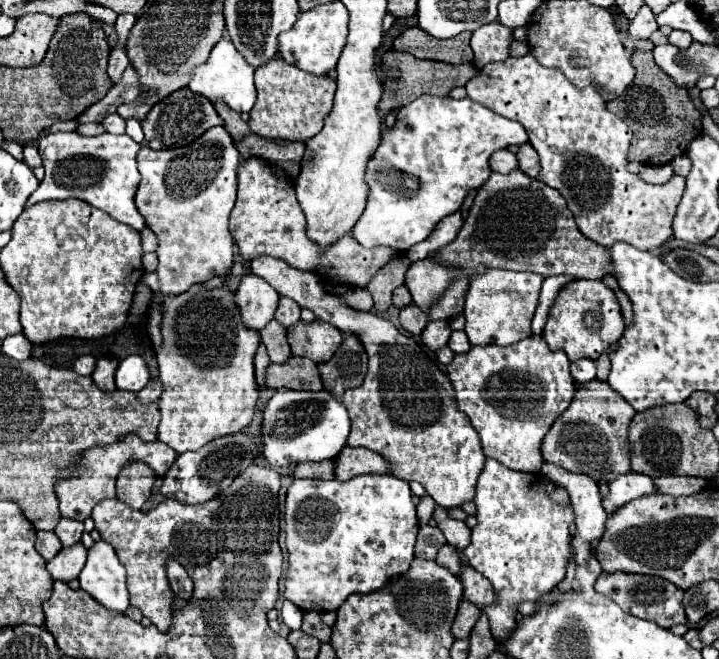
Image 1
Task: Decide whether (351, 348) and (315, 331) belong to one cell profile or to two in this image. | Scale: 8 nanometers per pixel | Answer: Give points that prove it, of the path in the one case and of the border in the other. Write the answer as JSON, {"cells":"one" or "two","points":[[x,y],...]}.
{"cells":"two","points":[[318,365],[322,363],[327,363],[329,362],[329,360],[331,360],[333,354],[337,352],[339,346],[343,343],[344,333]]}

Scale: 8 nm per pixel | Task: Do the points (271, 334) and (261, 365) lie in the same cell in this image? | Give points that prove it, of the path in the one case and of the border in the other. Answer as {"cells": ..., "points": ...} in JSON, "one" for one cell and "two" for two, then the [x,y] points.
{"cells":"two","points":[[260,343],[263,343],[266,346],[269,358],[271,359],[272,363]]}

